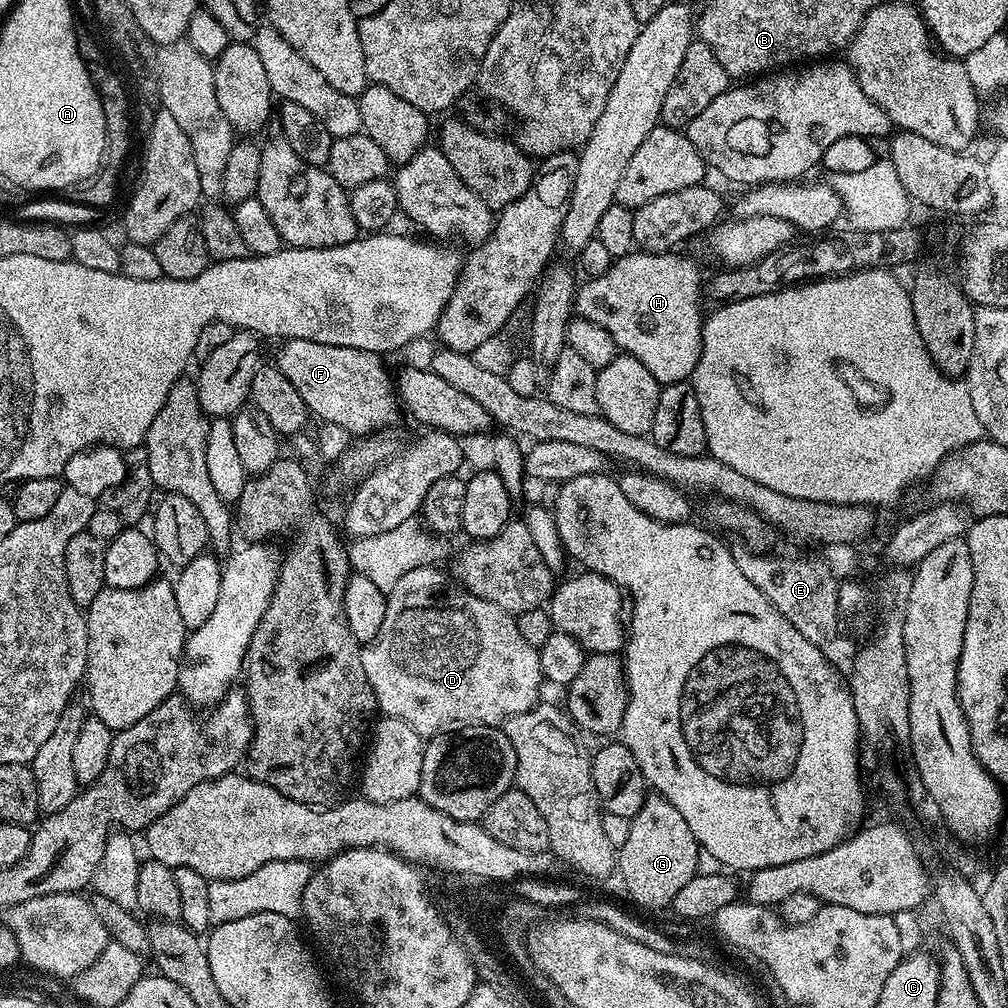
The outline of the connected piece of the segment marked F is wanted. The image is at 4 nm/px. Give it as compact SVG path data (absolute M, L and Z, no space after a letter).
M285 340L279 346L275 367L290 378L294 390L298 390L302 402L306 402L315 419L317 416L324 424L340 426L356 438L383 433L391 429L388 428L391 424L399 422L401 413L394 391L394 376L391 371L388 373L381 353L309 340Z

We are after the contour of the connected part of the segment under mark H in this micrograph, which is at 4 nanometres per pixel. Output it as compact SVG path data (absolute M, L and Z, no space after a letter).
M633 250L617 257L603 274L583 281L576 292L575 315L595 322L609 331L619 351L638 358L661 386L687 381L701 357L702 287L704 276L697 264L681 253L655 253Z

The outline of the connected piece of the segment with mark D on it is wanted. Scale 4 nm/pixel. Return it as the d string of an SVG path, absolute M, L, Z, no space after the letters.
M422 567L410 570L409 573L397 582L396 587L387 593L388 605L386 606L386 619L382 622L382 630L373 638L372 643L363 645L360 657L362 658L362 670L366 670L366 678L376 695L376 702L379 711L385 717L393 716L399 720L404 720L422 738L431 738L447 733L457 726L500 726L505 720L509 720L514 714L522 714L530 710L541 699L539 688L542 685L540 675L540 654L537 648L530 646L522 634L518 634L516 616L511 612L504 612L494 602L477 600L475 598L464 598L461 604L456 604L453 608L405 608L407 588L412 592L428 592L432 588L431 567Z

